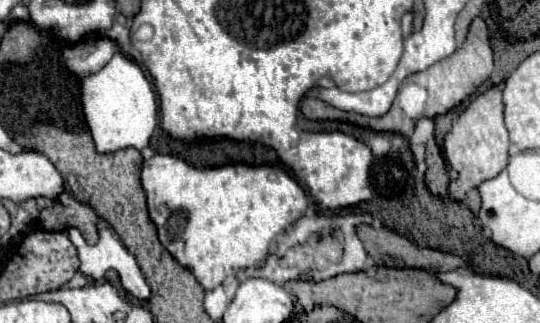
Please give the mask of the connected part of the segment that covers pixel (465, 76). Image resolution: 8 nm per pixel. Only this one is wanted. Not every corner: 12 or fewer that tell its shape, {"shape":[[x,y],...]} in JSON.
{"shape":[[475,18],[463,48],[417,80],[427,118],[447,114],[493,72],[487,26]]}

